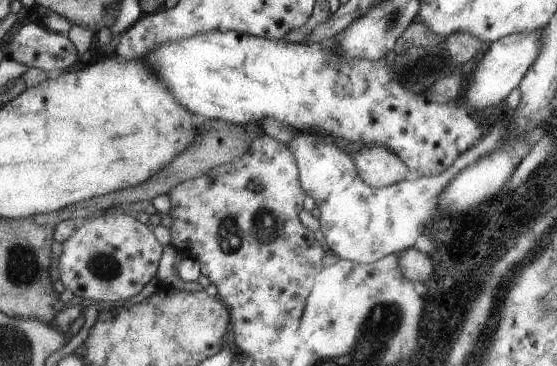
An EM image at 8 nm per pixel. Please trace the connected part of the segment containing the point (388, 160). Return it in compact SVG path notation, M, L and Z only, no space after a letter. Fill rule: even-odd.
M380 145L365 146L354 154L361 178L374 188L384 188L403 181L407 166L397 154Z

